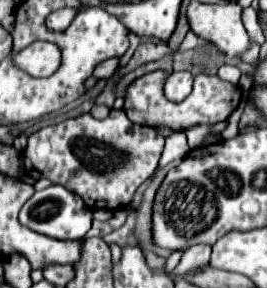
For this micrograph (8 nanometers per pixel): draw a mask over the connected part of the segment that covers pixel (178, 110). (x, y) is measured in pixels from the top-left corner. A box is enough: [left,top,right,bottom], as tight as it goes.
[123,71,243,131]

